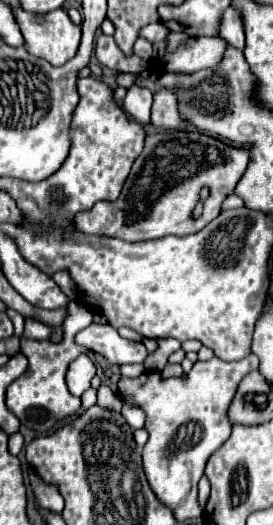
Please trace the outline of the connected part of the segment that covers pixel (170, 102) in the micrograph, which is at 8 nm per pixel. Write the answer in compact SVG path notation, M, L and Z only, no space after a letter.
M171 90L155 92L153 110L151 110L151 124L163 128L185 128L187 122L179 116L177 110L177 96Z

